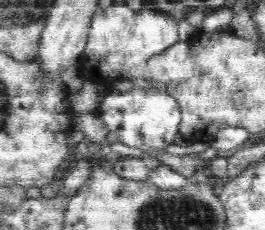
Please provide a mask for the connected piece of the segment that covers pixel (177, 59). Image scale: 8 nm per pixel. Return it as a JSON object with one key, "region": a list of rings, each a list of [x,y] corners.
{"region":[[[178,42],[153,56],[147,65],[152,82],[164,88],[174,82],[186,82],[195,75],[195,58],[189,44],[184,42]]]}

